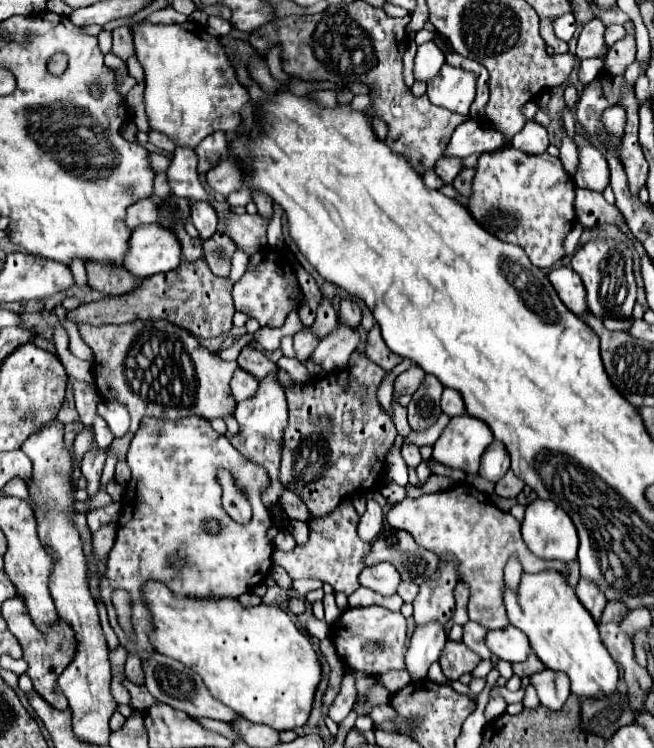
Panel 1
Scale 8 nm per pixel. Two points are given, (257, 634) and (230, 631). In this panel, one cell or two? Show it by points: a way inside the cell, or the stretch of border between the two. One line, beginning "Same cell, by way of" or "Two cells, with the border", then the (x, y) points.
Same cell, by way of (243, 630)

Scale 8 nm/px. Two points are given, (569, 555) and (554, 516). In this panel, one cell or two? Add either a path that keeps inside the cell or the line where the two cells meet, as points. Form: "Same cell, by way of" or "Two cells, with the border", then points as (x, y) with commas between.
Same cell, by way of (564, 536)

